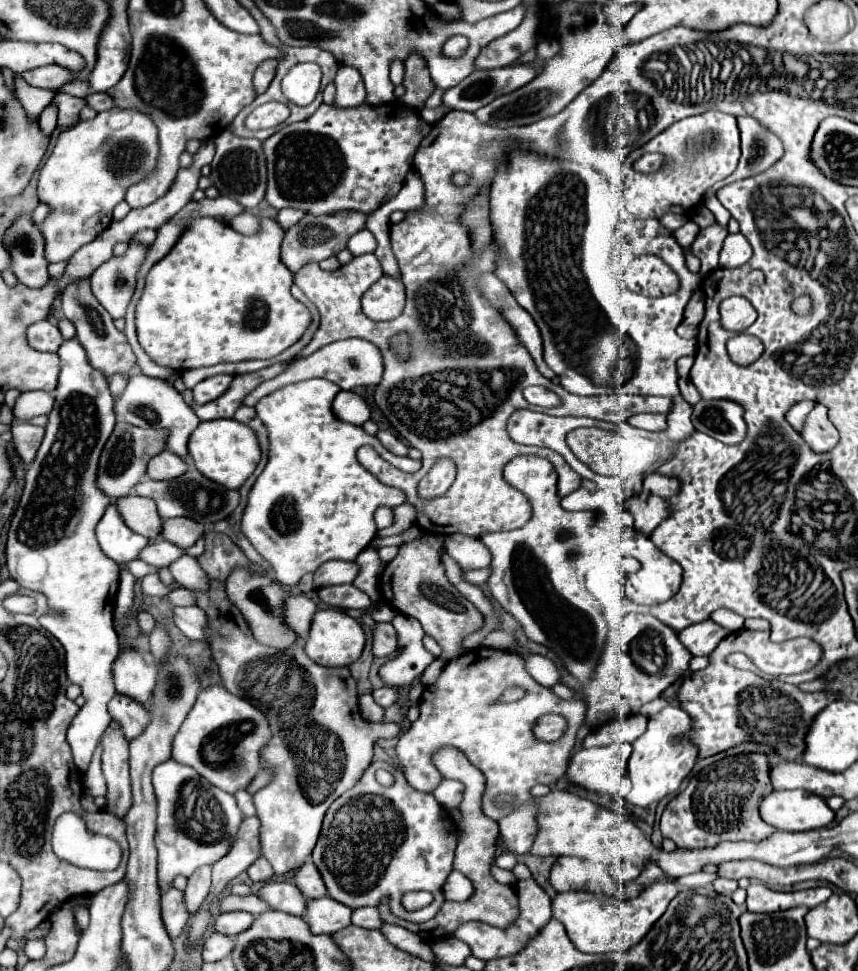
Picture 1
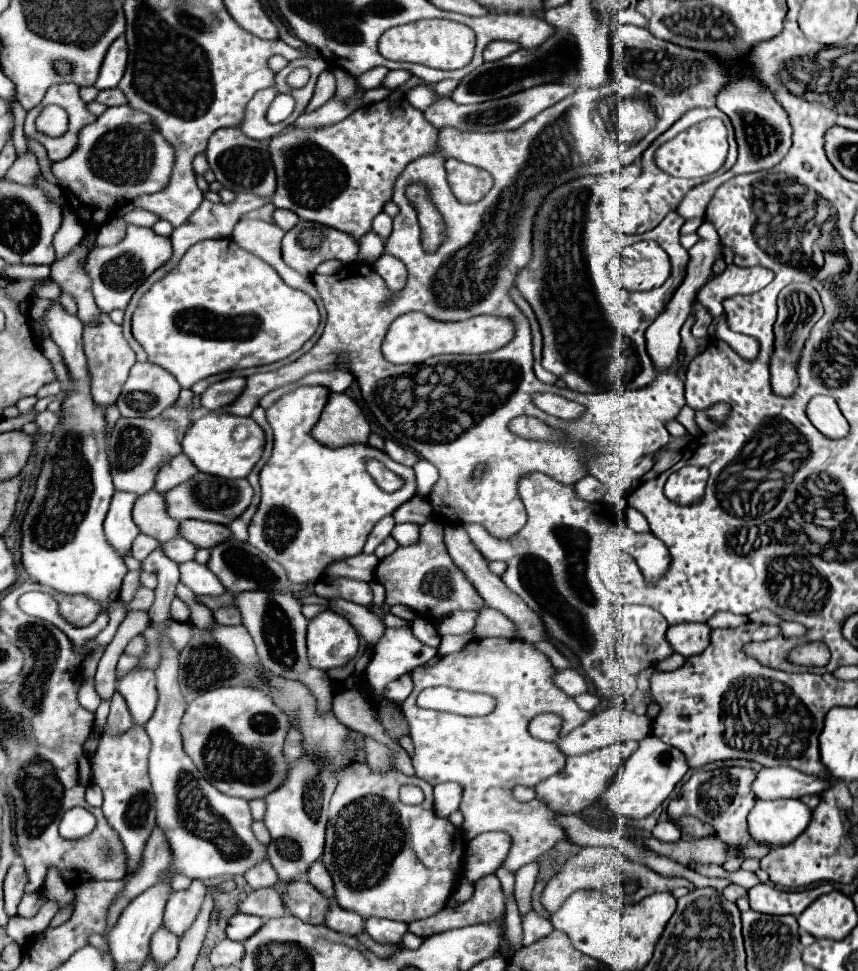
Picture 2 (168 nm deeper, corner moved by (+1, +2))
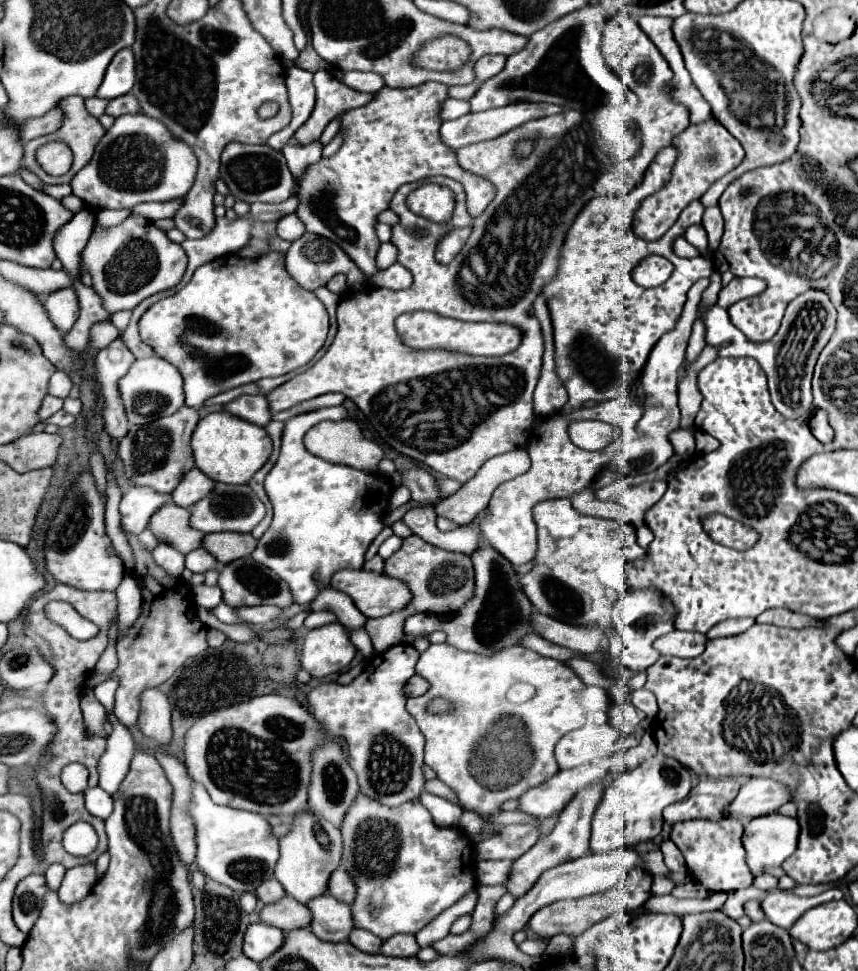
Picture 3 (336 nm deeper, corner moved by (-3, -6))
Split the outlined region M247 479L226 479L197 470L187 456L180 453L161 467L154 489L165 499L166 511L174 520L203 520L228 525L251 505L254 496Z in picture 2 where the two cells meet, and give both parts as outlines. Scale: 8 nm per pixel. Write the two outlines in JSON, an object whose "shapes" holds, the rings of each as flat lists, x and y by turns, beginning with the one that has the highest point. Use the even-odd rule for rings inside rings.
{"shapes":[[[180,453,161,467,160,472,156,475,154,489,162,495,171,488,176,488,177,485,192,479,197,472,197,467,193,465,193,462]],[[198,471,192,479,164,492,166,511,174,520,203,520,228,525,251,505,254,496,247,479,226,479]]]}

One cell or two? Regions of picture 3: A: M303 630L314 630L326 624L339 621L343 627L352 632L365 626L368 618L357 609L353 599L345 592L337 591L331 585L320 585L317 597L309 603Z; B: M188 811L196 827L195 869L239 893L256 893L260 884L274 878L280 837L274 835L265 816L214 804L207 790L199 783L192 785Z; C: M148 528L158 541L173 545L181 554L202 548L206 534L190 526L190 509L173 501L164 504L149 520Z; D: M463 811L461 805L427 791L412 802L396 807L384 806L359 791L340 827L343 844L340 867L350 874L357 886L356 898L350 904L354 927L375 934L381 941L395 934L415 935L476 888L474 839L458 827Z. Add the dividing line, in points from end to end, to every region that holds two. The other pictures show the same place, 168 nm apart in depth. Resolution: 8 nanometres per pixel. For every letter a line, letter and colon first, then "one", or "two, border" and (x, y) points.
A: two, border (307, 610), (329, 610), (338, 620)
B: one
C: one
D: two, border (419, 797), (420, 803), (437, 825), (457, 827)

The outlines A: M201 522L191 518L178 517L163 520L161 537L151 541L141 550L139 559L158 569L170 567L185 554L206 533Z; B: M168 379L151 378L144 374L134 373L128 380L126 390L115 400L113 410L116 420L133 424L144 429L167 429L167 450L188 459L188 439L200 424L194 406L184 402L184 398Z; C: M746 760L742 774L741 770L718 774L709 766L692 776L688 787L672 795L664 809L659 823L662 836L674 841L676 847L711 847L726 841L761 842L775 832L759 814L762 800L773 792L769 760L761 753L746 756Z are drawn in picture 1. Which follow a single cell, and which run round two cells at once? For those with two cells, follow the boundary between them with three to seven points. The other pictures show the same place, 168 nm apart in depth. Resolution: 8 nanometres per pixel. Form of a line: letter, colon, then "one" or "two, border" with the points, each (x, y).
A: two, border (160, 538), (172, 541), (184, 549)
B: one
C: one

